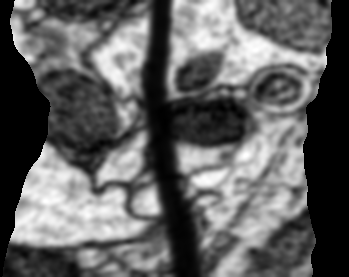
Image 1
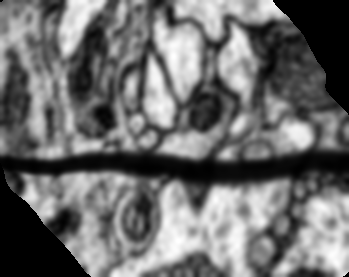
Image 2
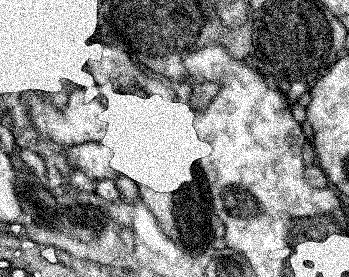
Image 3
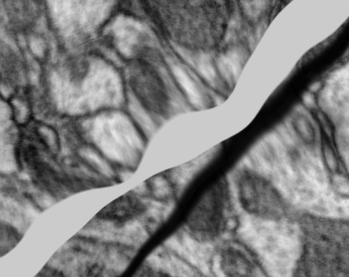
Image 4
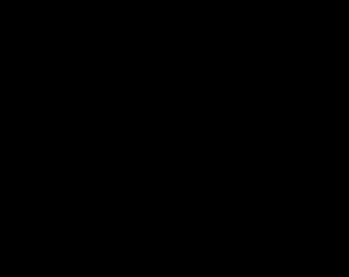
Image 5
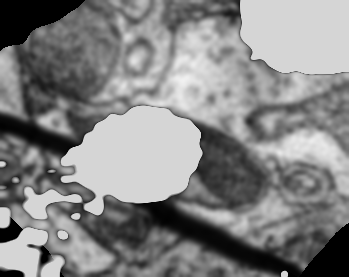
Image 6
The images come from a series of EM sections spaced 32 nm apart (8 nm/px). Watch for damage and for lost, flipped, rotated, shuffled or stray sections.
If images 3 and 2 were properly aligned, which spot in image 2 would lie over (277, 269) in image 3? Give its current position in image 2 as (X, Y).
(159, 265)

